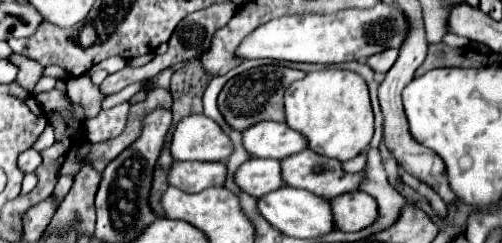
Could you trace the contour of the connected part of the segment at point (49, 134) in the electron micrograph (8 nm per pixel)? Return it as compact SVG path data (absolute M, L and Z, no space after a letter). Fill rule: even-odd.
M47 124L47 128L45 128L45 132L33 142L33 148L37 150L37 152L41 152L41 150L45 150L45 148L49 148L49 146L53 146L53 142L55 142L55 134L53 134L53 126L51 124Z

